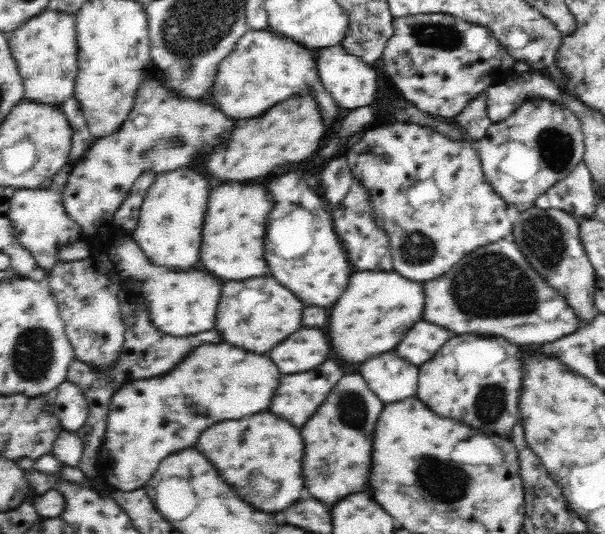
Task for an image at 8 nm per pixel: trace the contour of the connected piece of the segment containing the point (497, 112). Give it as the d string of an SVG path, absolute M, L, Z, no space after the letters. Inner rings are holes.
M530 69L515 75L510 81L496 82L487 89L487 112L493 123L506 119L524 102L533 99L558 102L560 90L552 78Z

